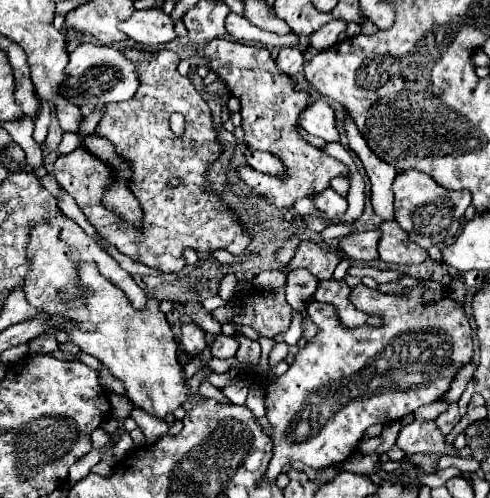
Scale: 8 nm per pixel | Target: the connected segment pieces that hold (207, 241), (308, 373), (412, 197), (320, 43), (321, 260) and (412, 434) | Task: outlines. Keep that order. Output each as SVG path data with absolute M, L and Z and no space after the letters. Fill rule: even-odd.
M127 48L125 54L135 62L141 74L141 86L131 100L105 106L97 134L105 136L115 146L117 154L121 154L133 166L131 190L143 208L143 228L137 230L131 224L125 224L101 206L101 196L109 184L111 168L83 148L57 158L53 174L59 186L75 198L77 206L83 210L85 218L95 226L101 238L117 246L117 250L129 258L143 262L145 266L159 268L161 272L179 272L185 266L185 248L207 254L223 248L231 254L243 254L251 244L253 230L245 228L235 218L231 208L209 190L207 172L221 156L221 144L217 140L207 102L195 90L191 80L177 72L179 56L175 52L165 48L157 52ZM173 112L185 116L183 136L175 136L169 128L169 116ZM171 176L181 180L177 188L167 186Z
M359 284L351 292L351 302L361 312L383 318L383 326L361 326L349 330L339 324L331 304L311 302L309 318L319 326L317 336L297 352L295 362L283 376L275 376L271 384L265 384L265 408L273 438L273 458L265 474L267 482L275 482L281 470L297 460L311 468L341 464L349 454L355 452L369 426L395 422L415 412L423 404L435 402L449 390L461 366L471 360L471 326L467 322L463 306L443 290L415 286L407 290L407 296L397 298Z
M399 172L393 182L395 192L395 218L397 224L409 234L409 240L419 244L421 248L431 248L441 244L447 236L455 236L461 228L461 216L471 204L471 192L469 190L447 190L441 188L437 182L431 180L431 176L425 176L423 172Z
M333 20L333 22L329 22L329 24L325 24L323 28L319 28L317 32L313 32L311 36L309 36L309 42L311 42L311 46L315 48L315 50L327 50L327 48L331 48L335 42L337 42L337 34L339 32L343 32L347 28L347 22L343 22L343 20Z
M303 240L297 248L295 258L291 260L291 270L307 268L317 280L331 280L339 256L335 252L325 252L317 242Z
M413 420L411 424L403 426L397 438L397 446L409 456L417 452L445 452L455 456L457 448L447 446L443 434L435 426L435 422L429 420Z

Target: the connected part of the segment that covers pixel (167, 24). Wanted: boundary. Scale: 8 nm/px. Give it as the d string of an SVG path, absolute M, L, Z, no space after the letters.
M161 8L151 10L137 10L119 24L121 32L125 32L131 40L145 44L145 46L159 46L167 44L175 38L173 20L161 12Z

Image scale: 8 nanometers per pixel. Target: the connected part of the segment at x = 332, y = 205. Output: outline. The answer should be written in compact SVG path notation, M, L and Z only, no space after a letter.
M327 188L325 192L321 192L321 196L315 196L315 206L325 212L329 218L337 218L343 216L347 210L347 200L343 196L339 196L333 188Z

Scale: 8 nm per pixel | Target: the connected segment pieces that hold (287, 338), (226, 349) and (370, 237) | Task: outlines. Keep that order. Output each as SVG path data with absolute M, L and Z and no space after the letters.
M293 310L292 321L289 329L283 334L284 342L288 345L296 345L302 336L301 315Z
M217 336L213 342L211 342L211 354L215 358L233 358L235 352L239 348L239 342L233 338L233 336Z
M379 230L371 232L355 232L349 238L341 242L341 250L351 258L351 260L375 260L379 258L377 254L377 242L379 242Z

